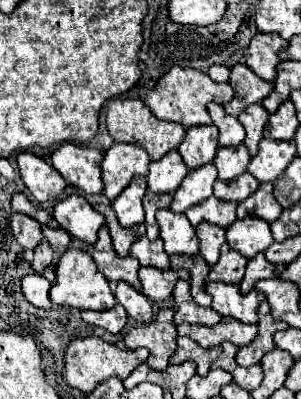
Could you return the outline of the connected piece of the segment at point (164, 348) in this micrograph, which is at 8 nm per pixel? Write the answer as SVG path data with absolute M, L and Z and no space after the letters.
M161 309L157 317L143 327L131 329L123 339L129 349L147 347L151 351L147 365L151 369L163 371L169 365L169 357L177 349L177 327L173 323L175 309Z

